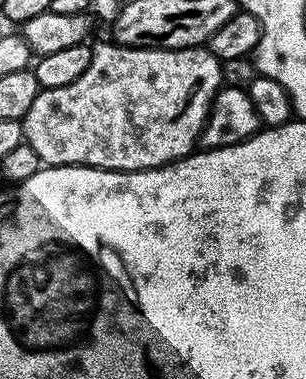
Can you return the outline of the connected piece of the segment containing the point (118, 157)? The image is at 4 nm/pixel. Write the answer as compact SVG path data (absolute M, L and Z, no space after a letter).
M106 42L107 44L95 44L91 50L89 70L69 82L69 86L57 86L56 88L44 88L33 98L33 106L29 106L27 113L23 115L23 138L25 143L37 150L40 161L47 166L82 166L84 168L110 168L113 172L144 172L146 168L162 168L175 161L190 156L196 151L197 141L207 125L207 116L211 112L211 103L215 101L223 81L224 65L208 52L206 47L197 48L123 48L120 44Z

